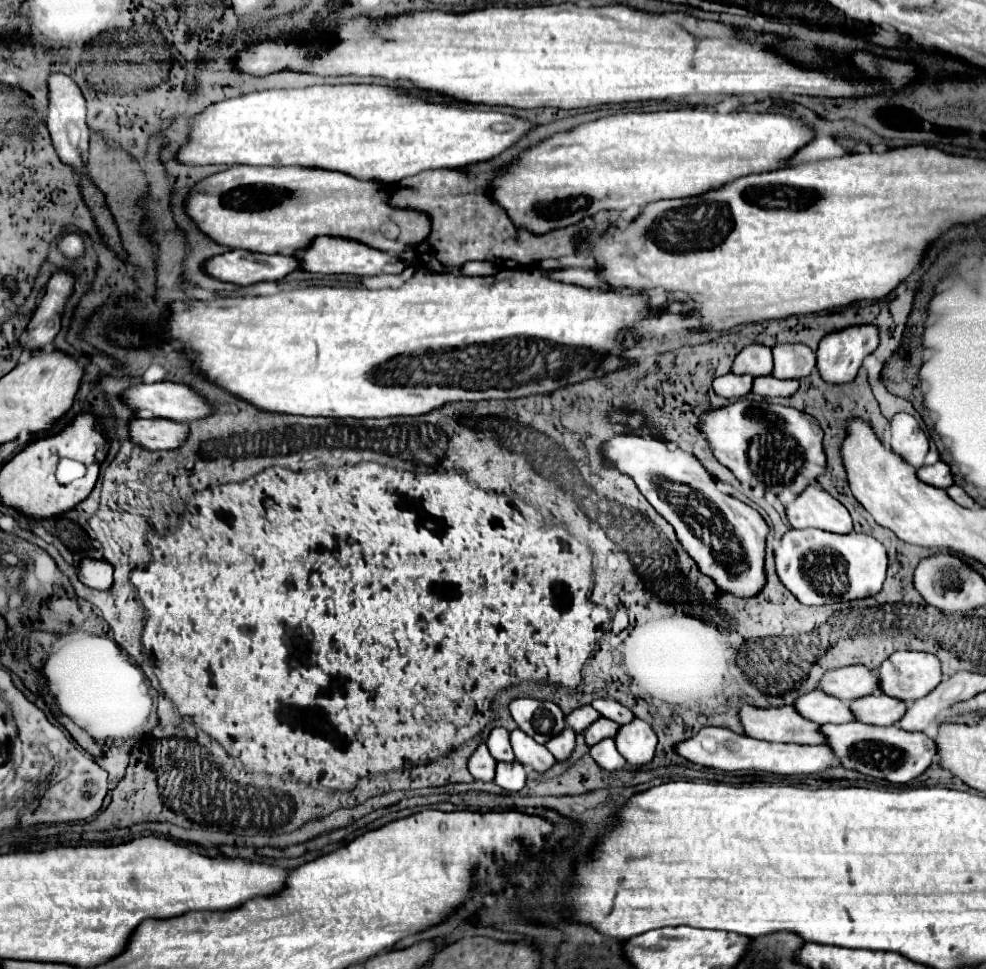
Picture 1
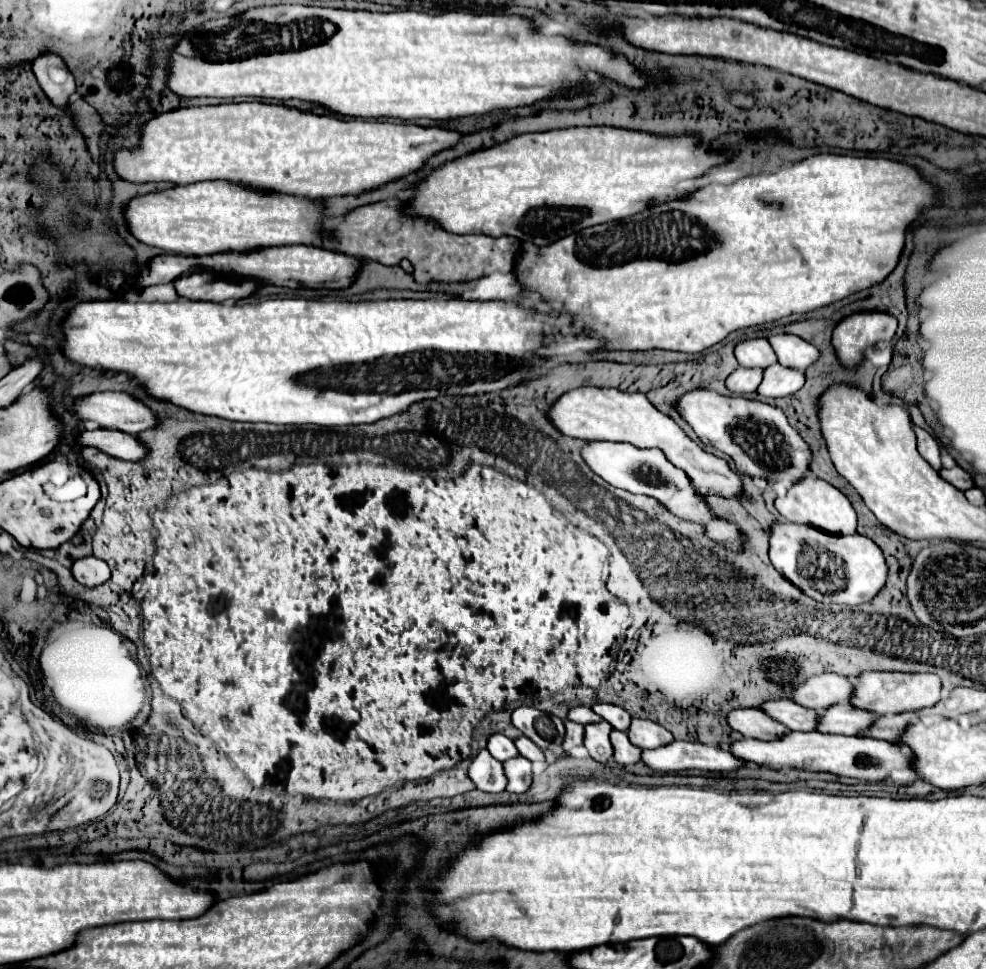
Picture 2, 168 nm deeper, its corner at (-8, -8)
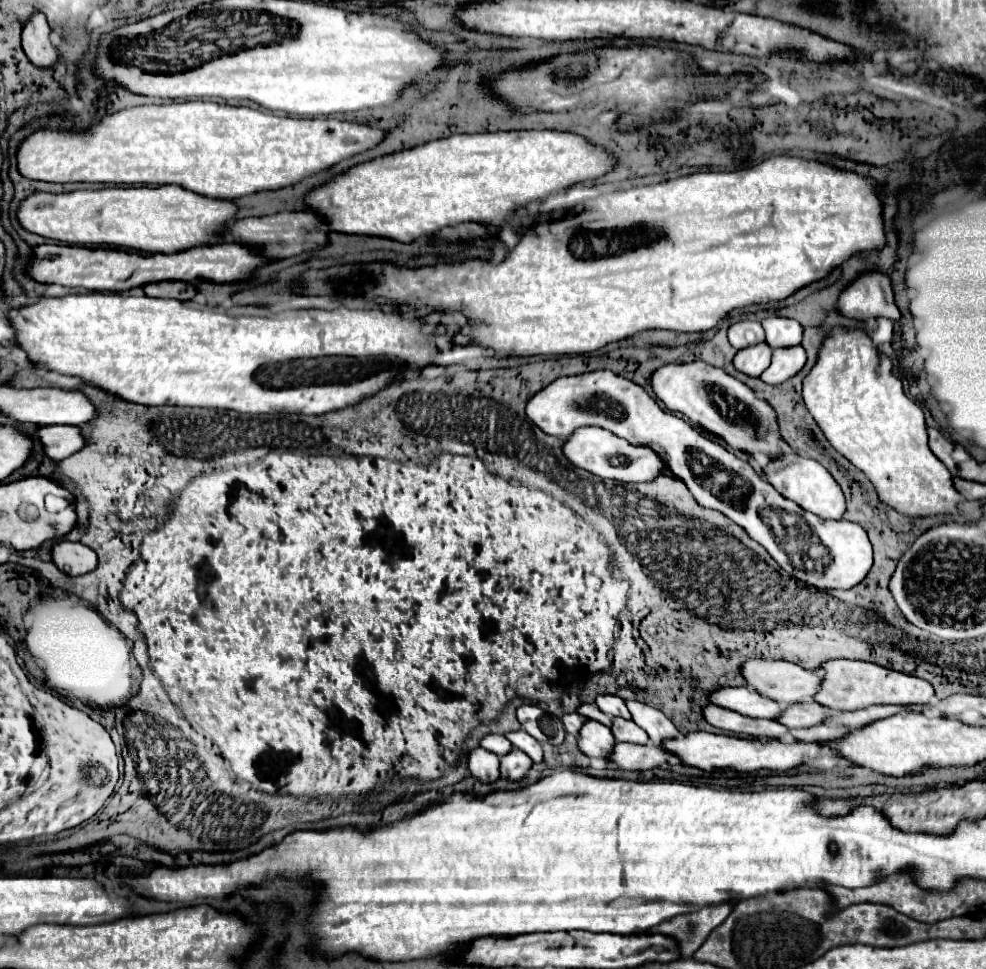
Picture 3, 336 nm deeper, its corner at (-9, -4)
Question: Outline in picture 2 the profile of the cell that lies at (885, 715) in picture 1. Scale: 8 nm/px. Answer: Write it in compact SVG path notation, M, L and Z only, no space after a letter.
M849 703L833 705L831 709L823 711L823 721L819 721L819 731L823 733L839 733L839 735L857 735L871 727L875 717L859 707Z

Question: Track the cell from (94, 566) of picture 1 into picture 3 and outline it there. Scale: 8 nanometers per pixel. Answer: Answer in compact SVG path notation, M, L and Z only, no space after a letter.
M60 541L52 547L52 561L56 567L68 575L84 575L90 573L92 567L98 565L96 553L82 543Z

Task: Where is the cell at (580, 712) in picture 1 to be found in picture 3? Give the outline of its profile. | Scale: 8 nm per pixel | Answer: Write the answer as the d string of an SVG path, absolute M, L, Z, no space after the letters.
M584 703L584 705L580 705L576 711L578 711L580 715L584 715L584 717L592 719L592 721L598 721L598 723L606 725L606 727L612 725L612 719L610 719L606 713L602 713L596 705L588 705L588 703Z

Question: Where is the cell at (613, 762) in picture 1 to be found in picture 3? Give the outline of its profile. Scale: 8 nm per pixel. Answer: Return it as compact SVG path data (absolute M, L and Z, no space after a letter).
M616 717L612 719L612 733L616 737L616 741L628 741L628 743L638 743L638 745L646 745L648 743L648 735L644 729L640 729L632 719L622 719Z

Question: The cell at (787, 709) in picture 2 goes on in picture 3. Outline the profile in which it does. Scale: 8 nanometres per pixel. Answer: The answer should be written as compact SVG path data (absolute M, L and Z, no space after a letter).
M724 687L716 689L708 695L708 701L712 705L736 711L746 717L770 717L774 719L776 713L780 713L780 705L772 699L762 697L750 687Z

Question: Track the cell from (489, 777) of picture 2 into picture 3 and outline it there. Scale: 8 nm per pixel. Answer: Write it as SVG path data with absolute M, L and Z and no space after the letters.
M476 747L468 753L468 769L478 781L496 781L500 777L500 761L498 755L492 751L486 751L482 747Z

